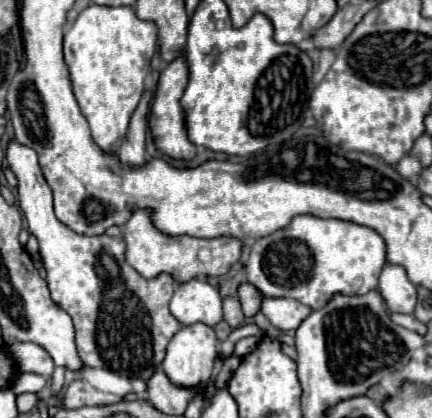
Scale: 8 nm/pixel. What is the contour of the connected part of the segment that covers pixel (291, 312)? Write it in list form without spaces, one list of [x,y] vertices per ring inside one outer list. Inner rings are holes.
[[[262,297],[260,311],[270,319],[270,323],[282,331],[296,329],[300,321],[312,311],[310,307],[304,307],[302,303],[296,303],[296,299],[268,299]]]

